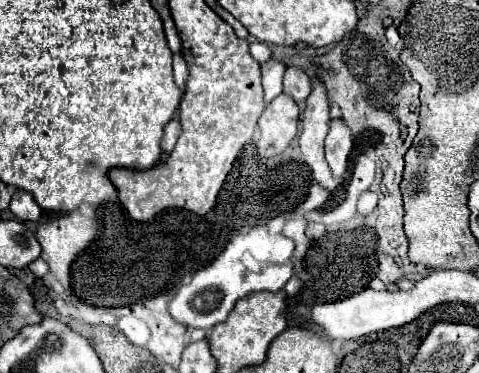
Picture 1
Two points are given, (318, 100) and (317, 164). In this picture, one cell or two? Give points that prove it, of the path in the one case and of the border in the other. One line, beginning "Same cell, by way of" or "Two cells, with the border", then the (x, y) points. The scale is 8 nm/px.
Same cell, by way of (311, 132)

